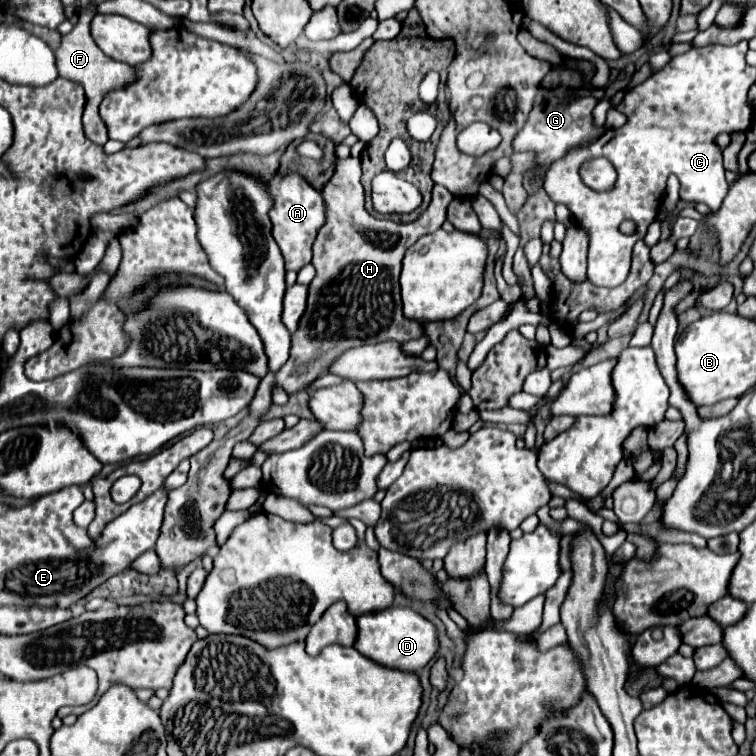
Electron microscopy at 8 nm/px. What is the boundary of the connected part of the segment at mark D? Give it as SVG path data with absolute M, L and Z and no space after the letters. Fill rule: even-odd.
M390 606L380 612L368 612L358 618L358 640L356 650L362 652L366 658L384 664L388 668L418 672L424 668L438 652L438 630L432 622L424 616L414 612L408 606Z

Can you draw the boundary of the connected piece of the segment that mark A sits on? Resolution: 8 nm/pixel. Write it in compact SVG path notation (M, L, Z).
M276 174L268 182L268 194L274 200L274 206L268 212L272 222L272 236L278 248L282 250L282 256L286 260L286 270L298 272L302 266L310 264L314 238L322 228L322 224L326 224L324 198L320 190L312 188L310 182L300 174Z

